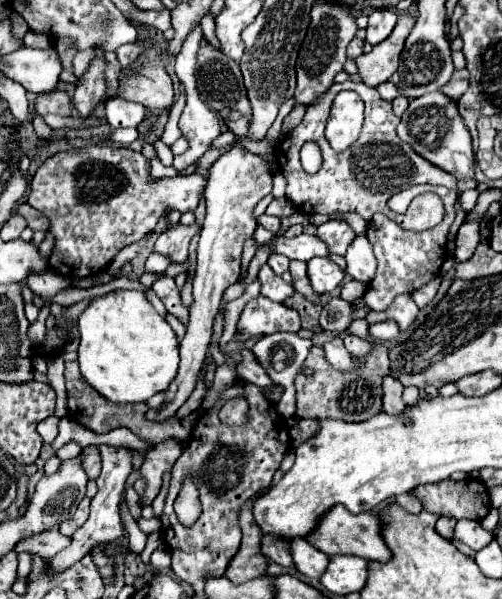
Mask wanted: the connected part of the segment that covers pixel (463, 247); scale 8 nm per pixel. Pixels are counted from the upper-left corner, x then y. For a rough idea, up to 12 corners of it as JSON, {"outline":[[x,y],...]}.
{"outline":[[465,222],[457,232],[457,262],[469,260],[479,244],[479,222]]}

